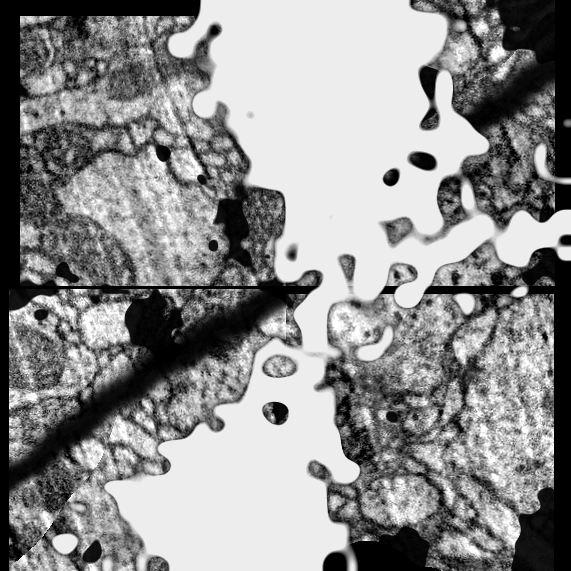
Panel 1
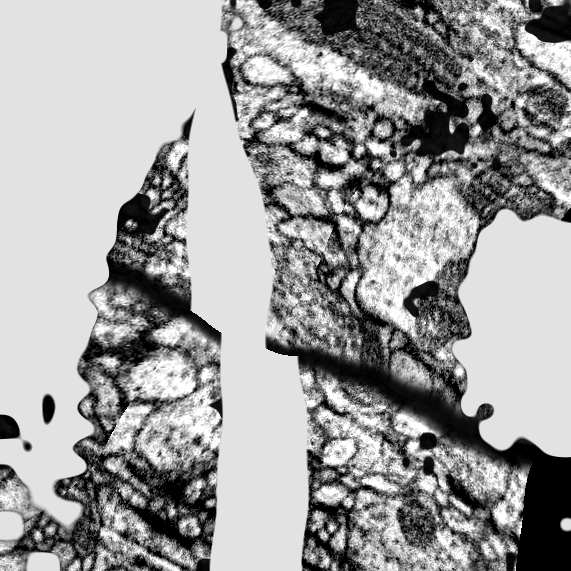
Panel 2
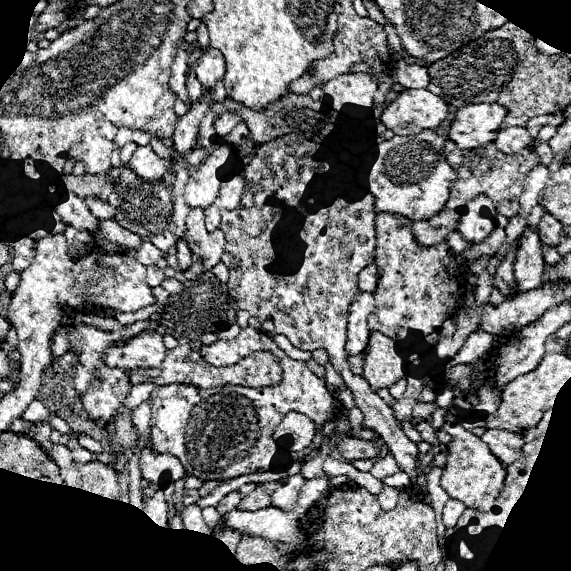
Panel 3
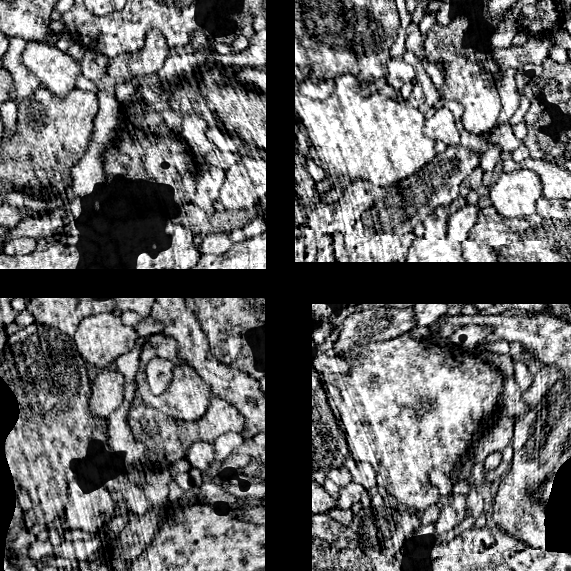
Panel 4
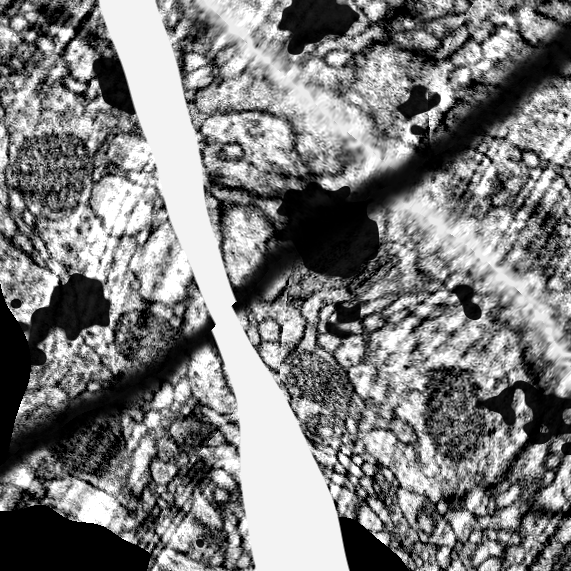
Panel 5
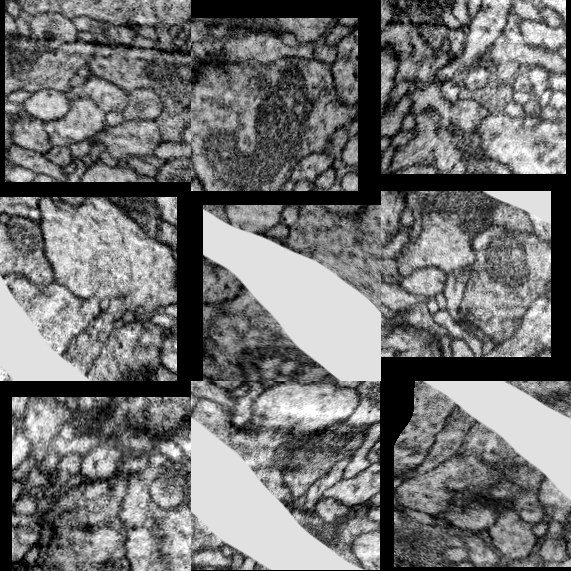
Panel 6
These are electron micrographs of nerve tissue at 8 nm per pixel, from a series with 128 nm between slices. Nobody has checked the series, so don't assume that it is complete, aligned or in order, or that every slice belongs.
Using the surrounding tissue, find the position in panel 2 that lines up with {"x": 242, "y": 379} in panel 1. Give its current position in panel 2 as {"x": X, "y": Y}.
{"x": 191, "y": 445}

